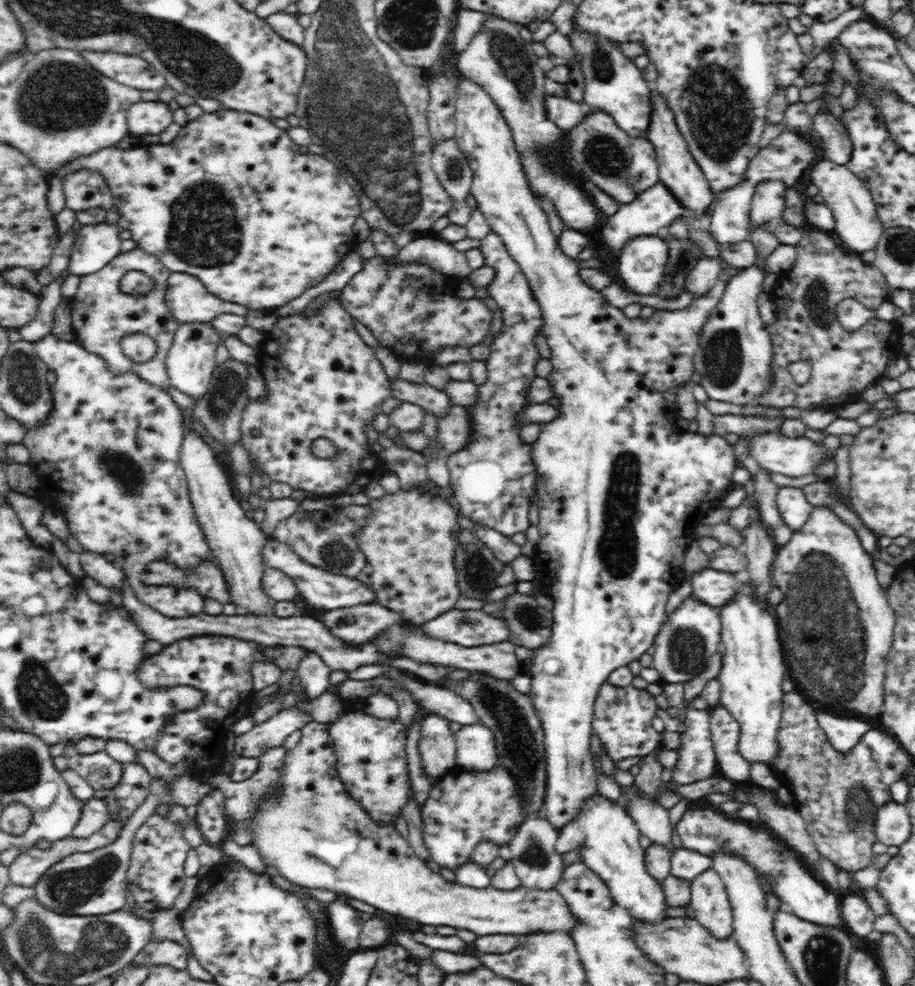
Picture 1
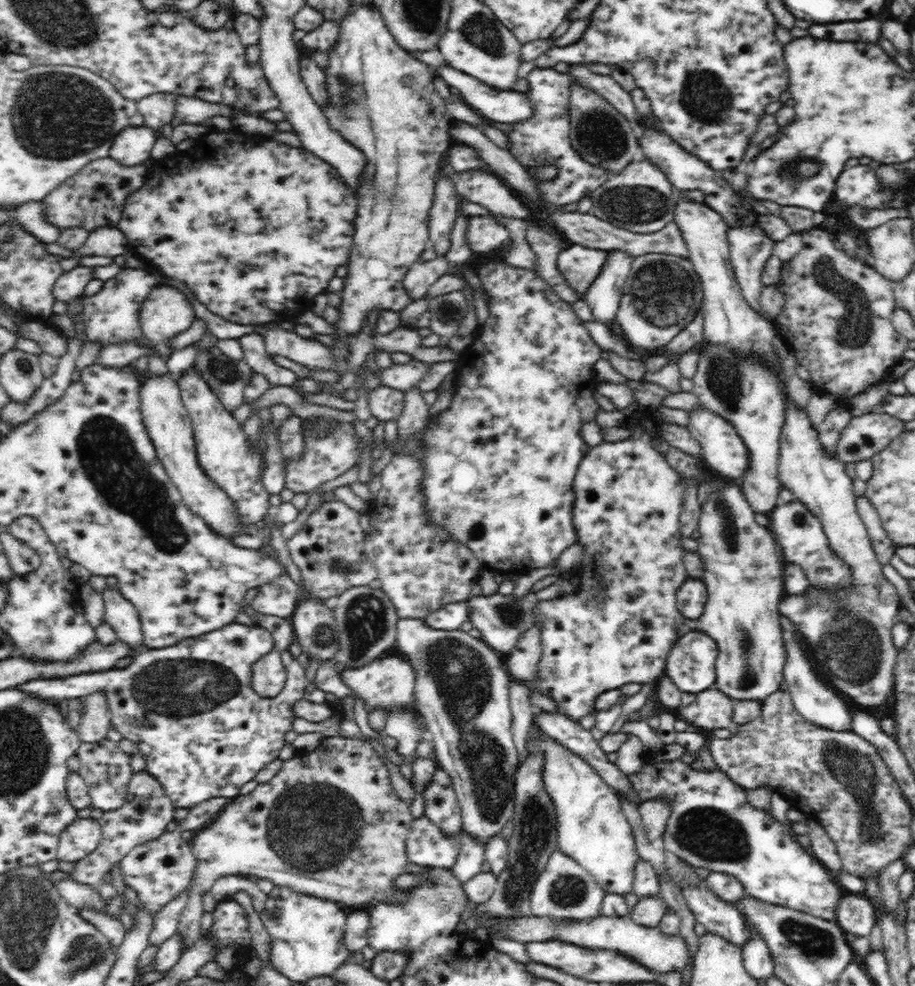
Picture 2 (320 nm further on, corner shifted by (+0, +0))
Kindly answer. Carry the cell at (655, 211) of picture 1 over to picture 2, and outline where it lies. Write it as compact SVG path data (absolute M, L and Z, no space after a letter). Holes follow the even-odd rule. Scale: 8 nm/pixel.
M608 251L603 272L590 284L583 300L588 303L594 320L612 326L620 309L624 282L628 279L634 257L622 251Z

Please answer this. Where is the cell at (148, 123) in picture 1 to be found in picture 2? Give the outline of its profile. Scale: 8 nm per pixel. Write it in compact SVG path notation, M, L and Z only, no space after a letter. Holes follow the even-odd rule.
M145 125L128 126L116 135L109 150L109 157L117 160L122 166L142 164L151 159L150 150L157 138L158 134Z

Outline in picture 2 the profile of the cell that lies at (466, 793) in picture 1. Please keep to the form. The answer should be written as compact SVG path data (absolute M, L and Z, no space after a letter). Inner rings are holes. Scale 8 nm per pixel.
M425 814L412 821L406 841L408 862L432 869L451 869L459 854L458 834L444 834Z

